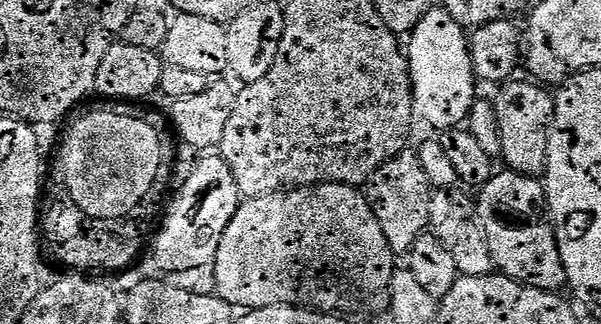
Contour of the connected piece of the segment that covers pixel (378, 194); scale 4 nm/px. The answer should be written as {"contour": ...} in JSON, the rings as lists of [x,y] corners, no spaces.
{"contour":[[[405,152],[394,156],[367,183],[366,197],[374,216],[378,216],[378,224],[382,224],[382,236],[386,236],[386,244],[390,244],[393,255],[404,256],[411,250],[414,240],[429,229],[430,200],[434,188],[426,180],[426,172],[422,169],[419,153]]]}

